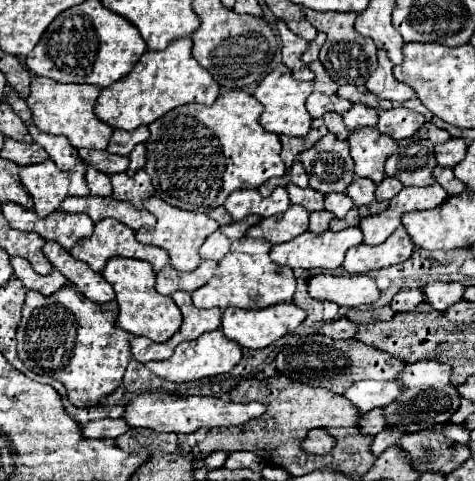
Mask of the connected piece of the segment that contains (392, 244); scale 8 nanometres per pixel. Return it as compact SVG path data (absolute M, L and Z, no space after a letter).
M399 226L383 244L367 246L359 244L349 248L343 270L349 274L363 274L377 268L387 268L407 260L413 254L413 242L403 226Z

